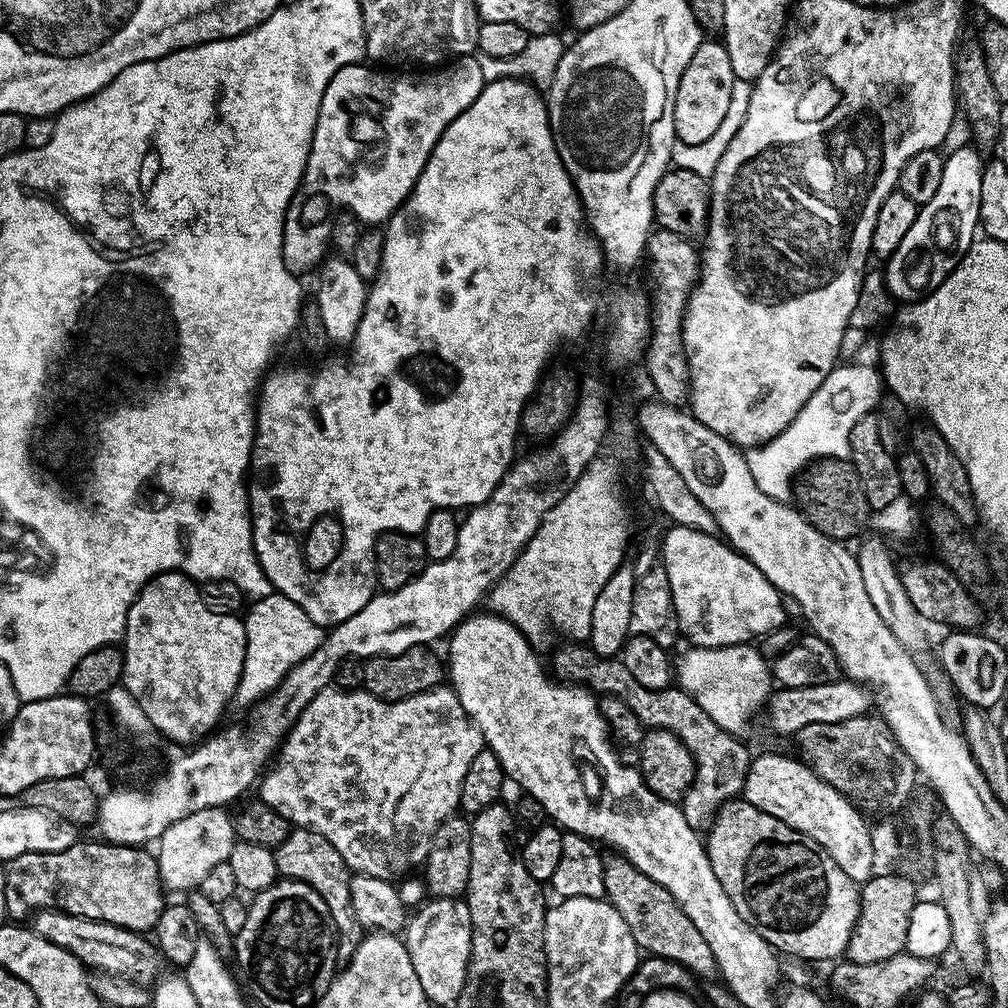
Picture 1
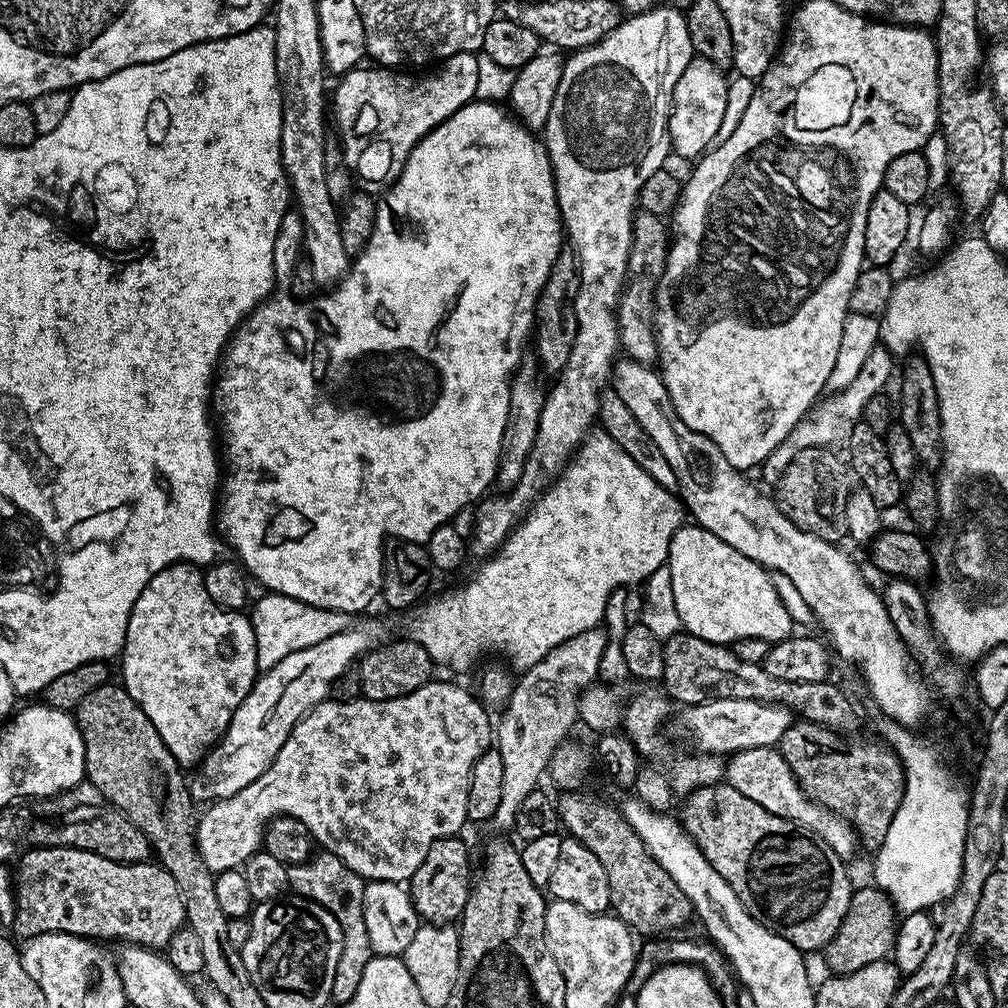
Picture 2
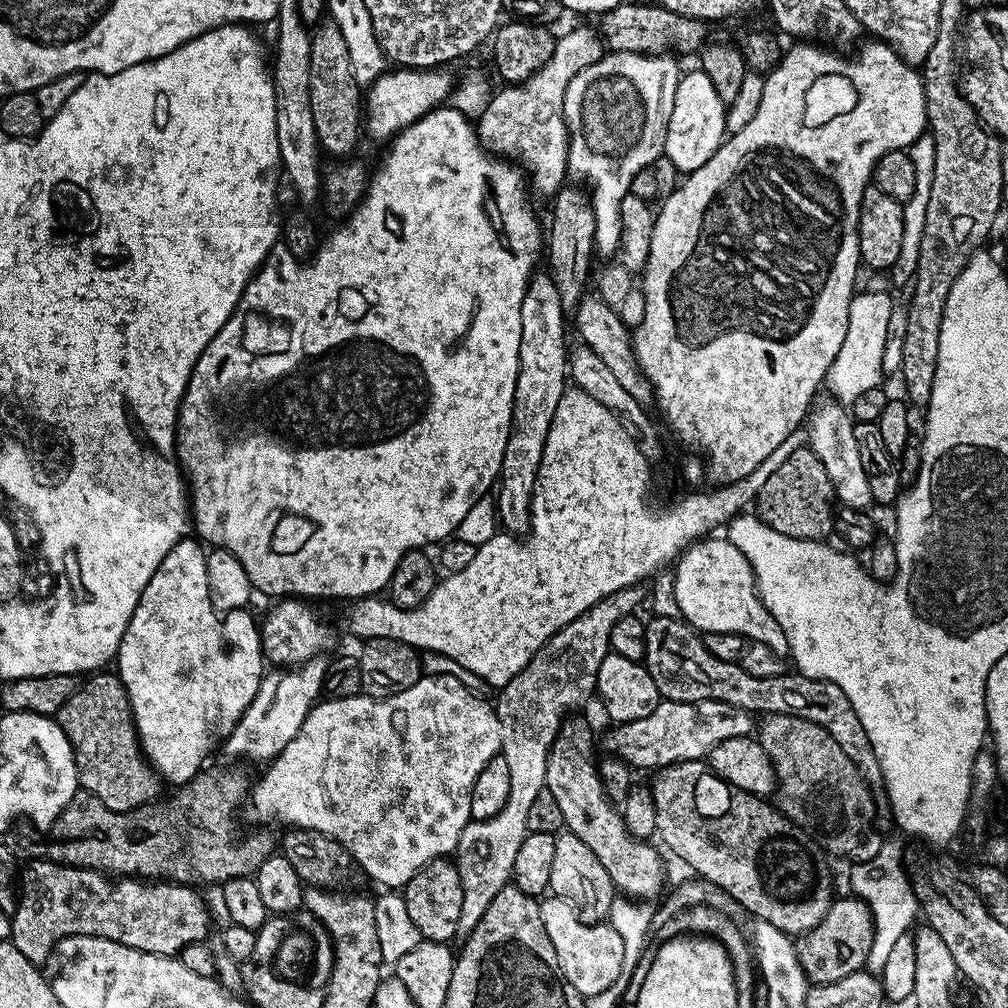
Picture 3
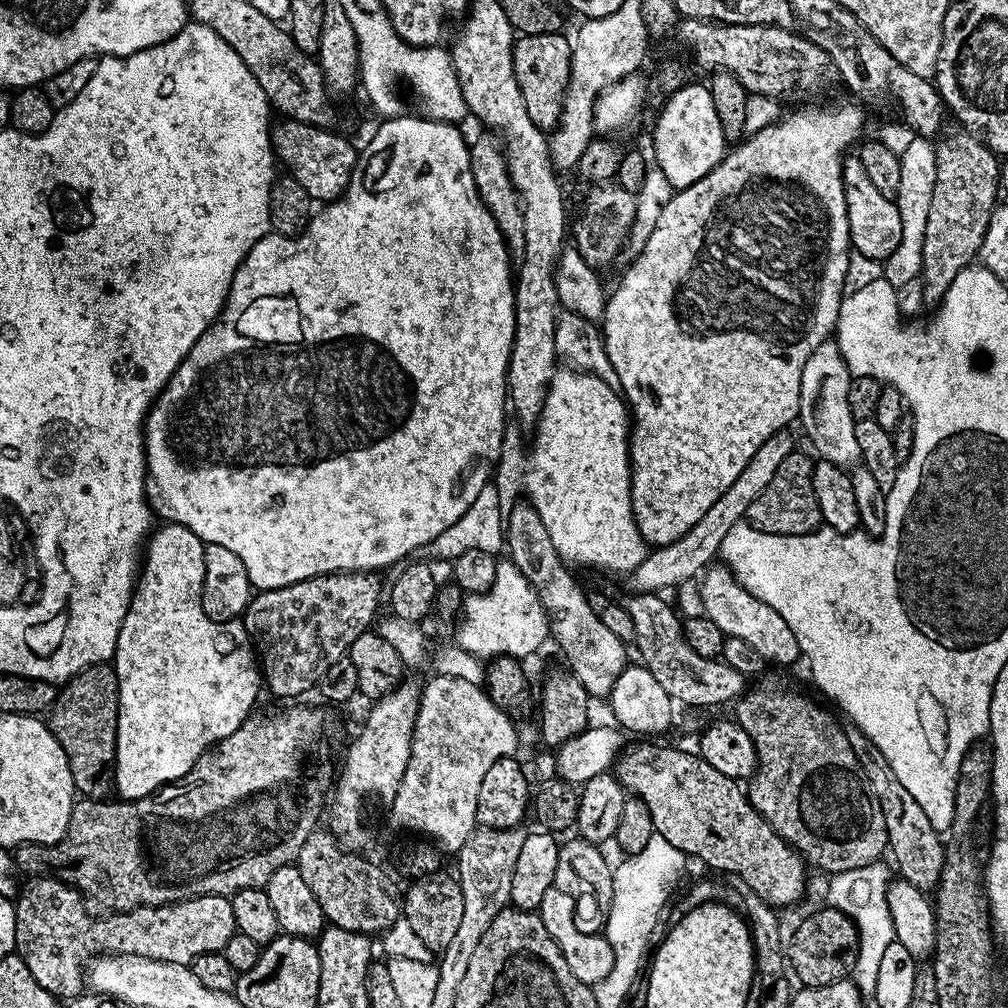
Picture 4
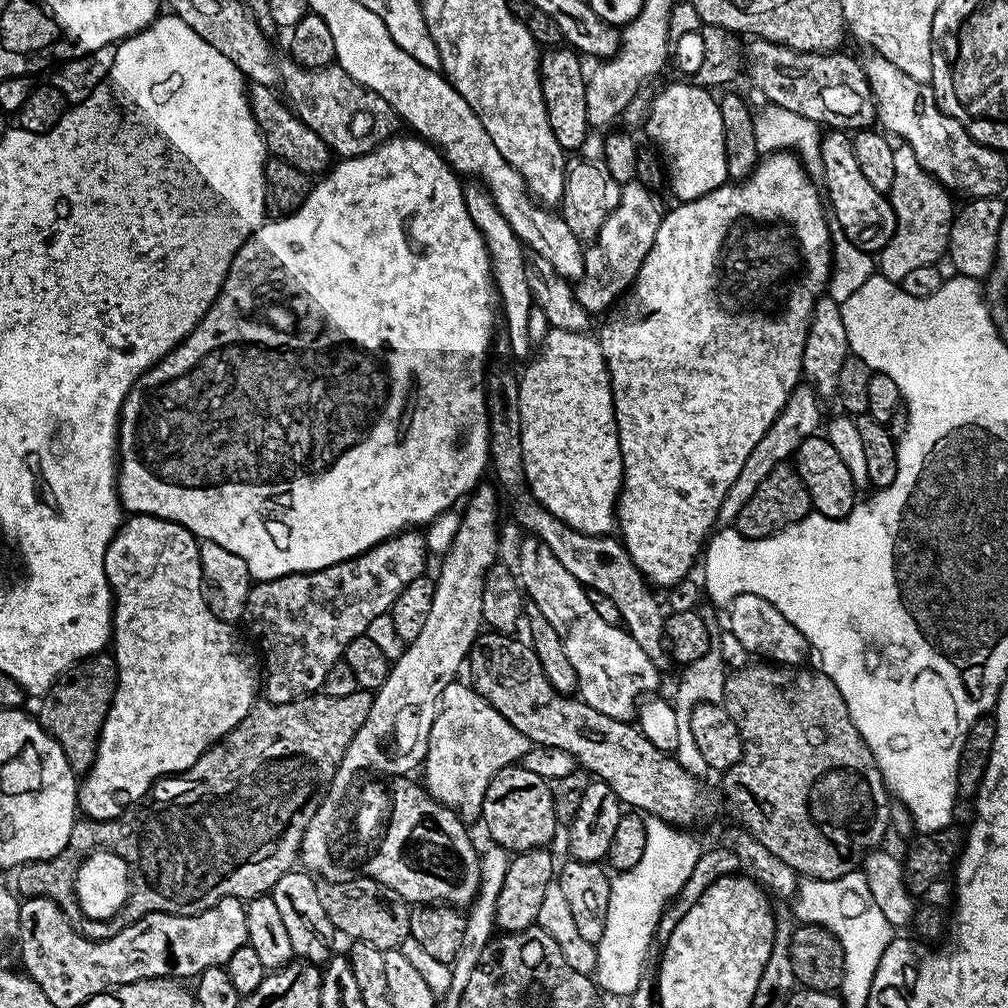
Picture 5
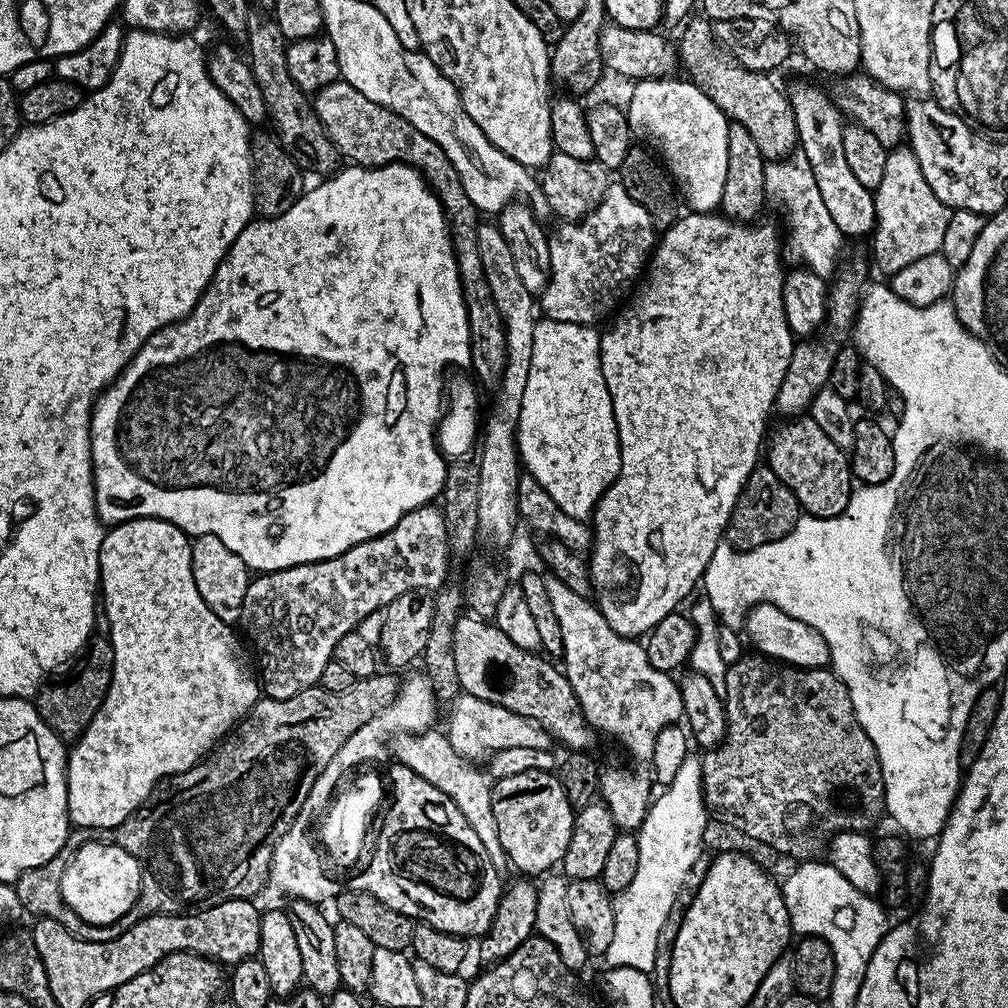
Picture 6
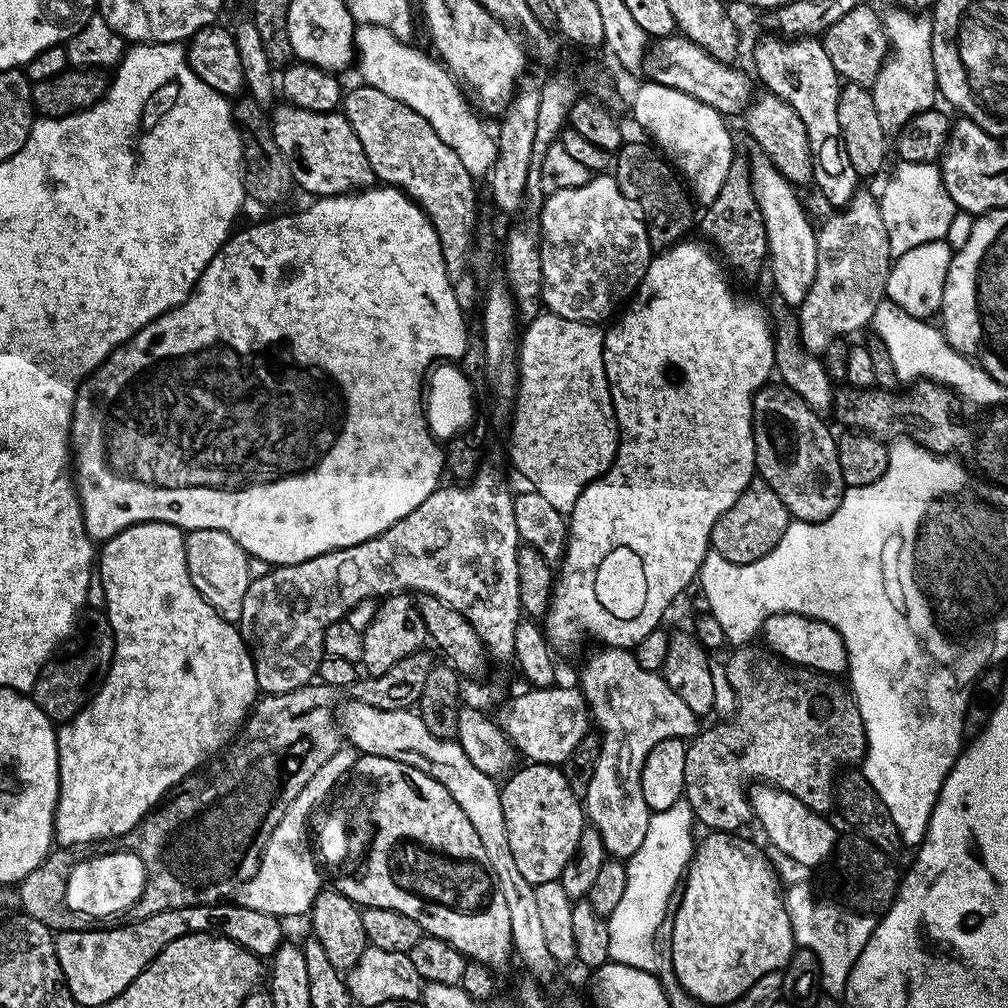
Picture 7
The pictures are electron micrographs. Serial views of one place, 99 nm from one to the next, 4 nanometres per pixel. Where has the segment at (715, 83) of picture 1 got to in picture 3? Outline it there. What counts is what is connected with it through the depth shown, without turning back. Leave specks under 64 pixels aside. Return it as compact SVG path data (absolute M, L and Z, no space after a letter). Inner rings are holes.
M699 70L685 71L676 82L674 110L670 110L670 122L664 139L664 154L670 158L677 173L687 174L698 170L718 151L726 139L726 104L718 98L710 78Z

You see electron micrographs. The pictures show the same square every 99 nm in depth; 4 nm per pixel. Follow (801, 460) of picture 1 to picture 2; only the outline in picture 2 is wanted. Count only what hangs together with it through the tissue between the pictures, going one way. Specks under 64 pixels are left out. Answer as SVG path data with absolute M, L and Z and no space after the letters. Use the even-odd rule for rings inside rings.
M872 346L868 349L868 356L862 362L854 382L846 386L841 392L831 393L827 398L821 399L813 407L811 413L800 421L800 425L784 439L782 443L769 454L763 462L762 471L769 482L775 482L786 470L786 466L794 458L794 454L801 448L827 448L836 446L836 443L847 441L848 433L851 432L853 424L857 423L864 415L866 402L870 398L881 395L892 376L893 353L884 346Z

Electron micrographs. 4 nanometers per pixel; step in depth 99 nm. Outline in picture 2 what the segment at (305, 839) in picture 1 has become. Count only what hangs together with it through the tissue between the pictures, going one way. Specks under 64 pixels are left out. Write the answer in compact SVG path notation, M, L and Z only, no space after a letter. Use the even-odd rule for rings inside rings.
M320 850L301 864L288 865L289 889L297 896L318 902L318 906L326 906L326 910L338 918L338 926L342 926L342 954L338 954L338 970L334 970L332 987L332 1000L340 1006L354 998L358 982L362 982L362 970L366 970L374 955L370 946L370 934L366 934L366 918L362 906L365 883L363 876L350 870L350 866L346 866L346 862L342 862L342 858L333 852Z

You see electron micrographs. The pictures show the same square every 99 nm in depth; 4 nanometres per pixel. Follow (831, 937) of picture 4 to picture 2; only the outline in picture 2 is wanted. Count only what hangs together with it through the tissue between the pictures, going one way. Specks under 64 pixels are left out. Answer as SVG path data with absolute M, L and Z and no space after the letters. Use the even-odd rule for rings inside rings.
M875 886L857 887L850 898L846 918L842 918L842 926L838 926L834 938L830 938L822 950L822 957L828 963L827 971L838 976L854 974L854 970L862 970L862 966L870 966L870 962L885 959L893 951L897 927L898 916L892 901Z

